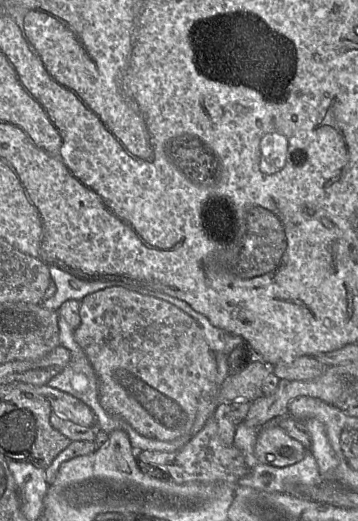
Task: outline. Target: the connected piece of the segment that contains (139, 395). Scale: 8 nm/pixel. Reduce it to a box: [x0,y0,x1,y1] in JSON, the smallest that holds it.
[74,287,217,441]

